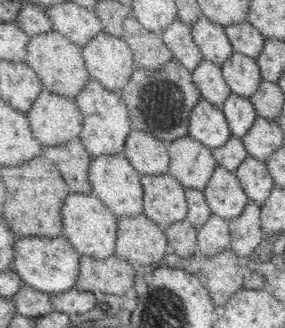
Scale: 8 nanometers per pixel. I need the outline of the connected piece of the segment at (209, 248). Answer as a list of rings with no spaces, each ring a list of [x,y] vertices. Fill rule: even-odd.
[[[214,215],[196,230],[197,249],[206,256],[217,255],[230,247],[229,220]]]

